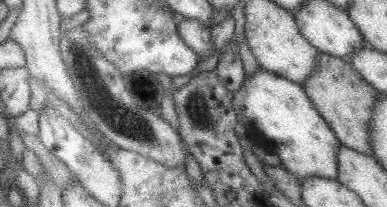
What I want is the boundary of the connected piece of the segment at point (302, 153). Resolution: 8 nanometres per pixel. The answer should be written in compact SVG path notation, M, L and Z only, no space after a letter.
M263 67L250 78L233 96L240 120L251 131L264 134L272 141L281 165L299 180L310 176L336 180L340 172L337 152L342 145L341 139L314 106L305 88Z

